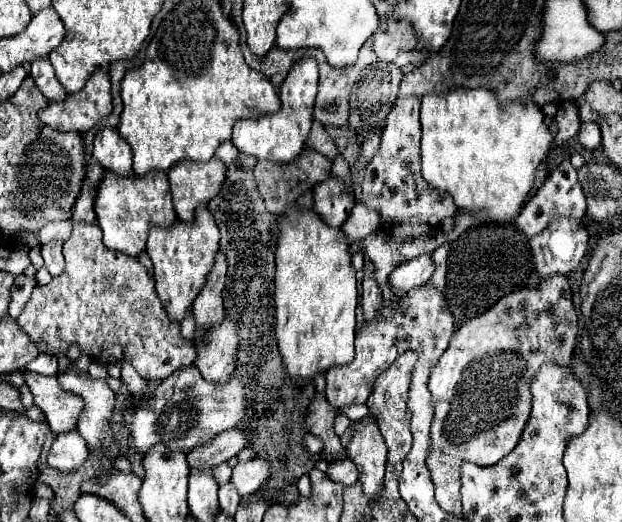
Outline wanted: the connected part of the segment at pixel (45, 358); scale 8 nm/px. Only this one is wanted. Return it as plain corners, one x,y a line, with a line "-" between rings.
41,353
37,359
33,359
33,363
27,365
27,369
33,371
33,373
39,373
39,375
57,375
59,373
57,357

